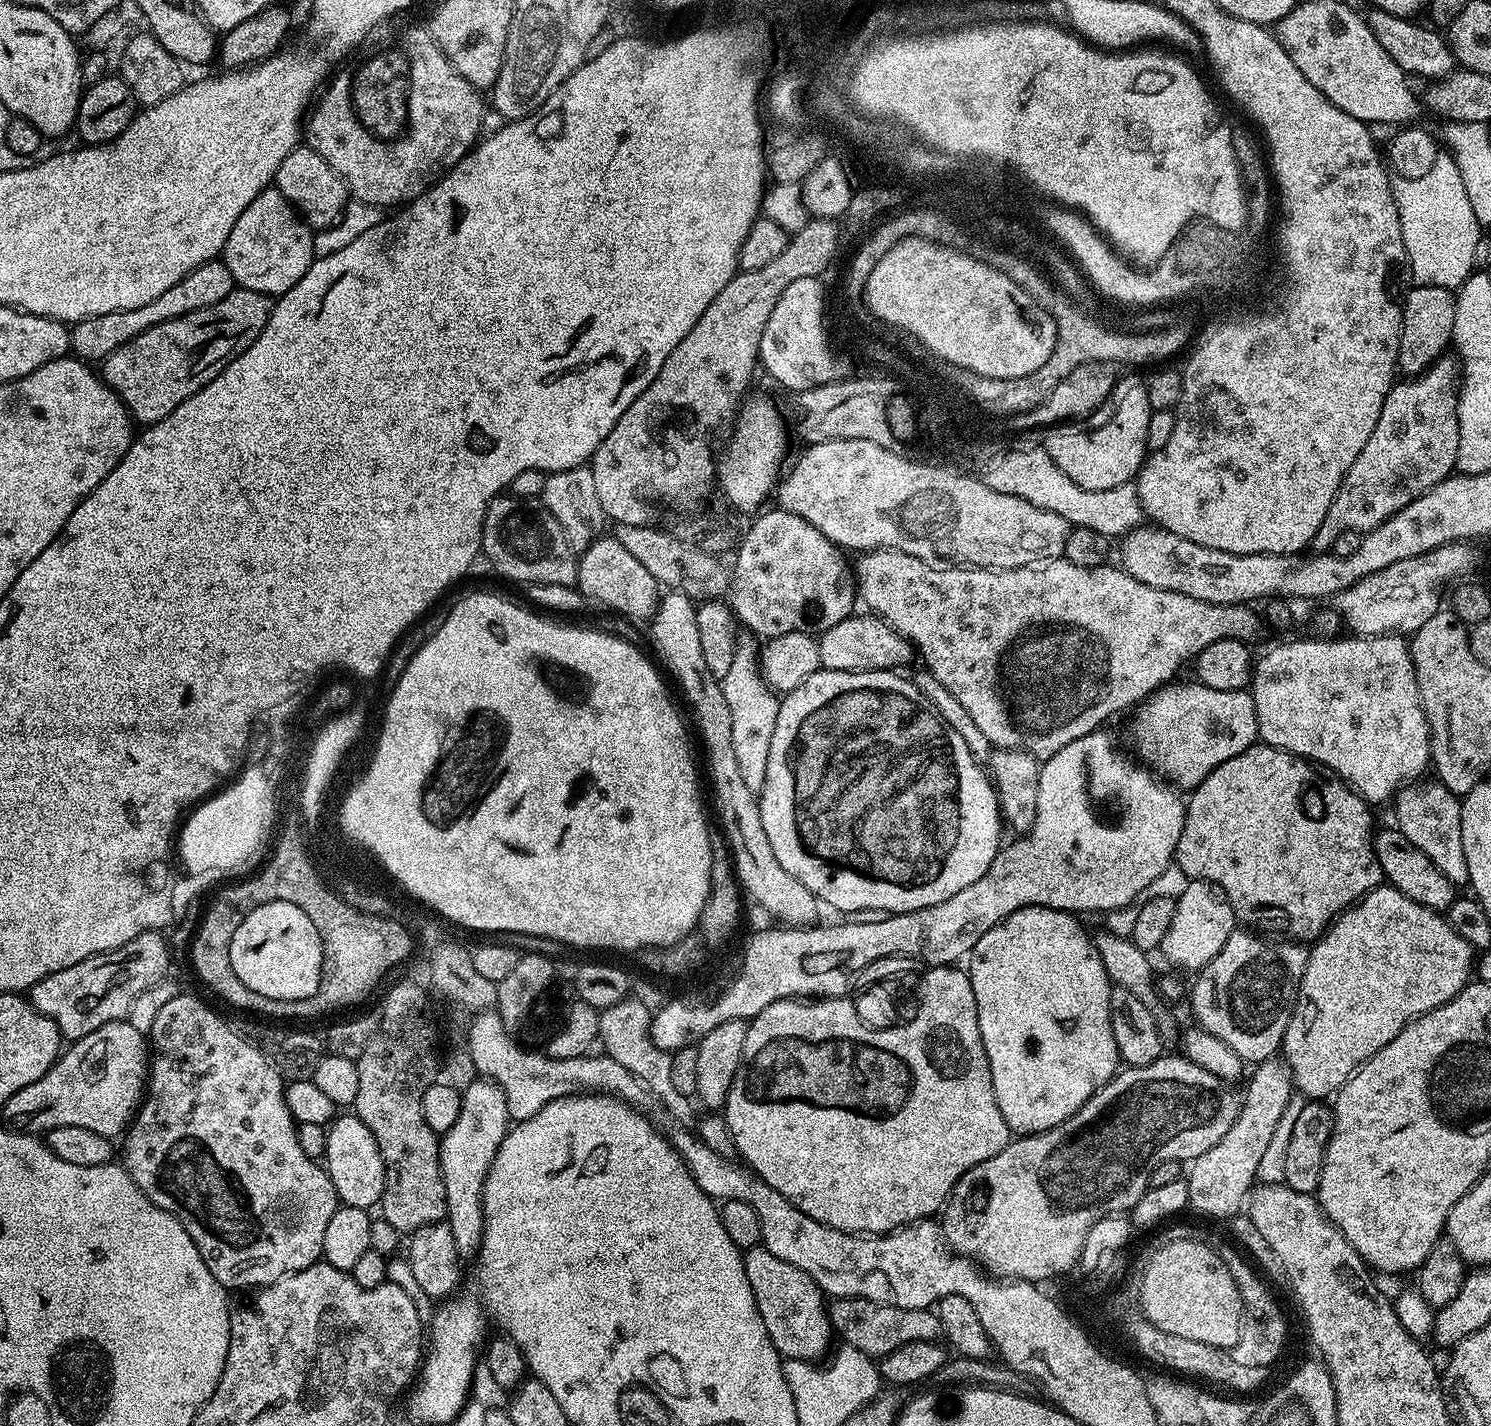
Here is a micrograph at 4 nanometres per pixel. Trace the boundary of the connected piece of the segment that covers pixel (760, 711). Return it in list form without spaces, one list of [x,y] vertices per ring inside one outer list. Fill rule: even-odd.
[[[751,635],[739,637],[734,654],[734,663],[730,666],[730,674],[722,678],[726,706],[730,706],[732,719],[732,737],[734,738],[734,754],[738,761],[738,771],[750,790],[759,793],[766,782],[766,762],[770,759],[770,738],[774,734],[774,722],[778,722],[780,700],[774,695],[764,681],[760,672],[758,644]]]

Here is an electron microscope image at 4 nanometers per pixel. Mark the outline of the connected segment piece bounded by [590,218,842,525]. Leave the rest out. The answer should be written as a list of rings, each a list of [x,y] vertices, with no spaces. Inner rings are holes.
[[[809,219],[807,226],[789,239],[786,250],[782,250],[778,258],[758,270],[737,271],[735,278],[722,286],[718,298],[706,306],[706,314],[694,322],[694,330],[690,330],[690,334],[678,342],[670,358],[662,362],[662,370],[658,370],[654,382],[650,382],[650,386],[646,386],[646,390],[642,390],[642,394],[630,402],[626,414],[618,418],[614,430],[606,434],[591,458],[590,467],[594,474],[598,502],[602,502],[602,510],[609,521],[616,520],[617,525],[650,523],[658,514],[654,507],[648,506],[651,497],[665,497],[667,493],[683,491],[684,487],[708,478],[711,461],[705,433],[728,417],[738,395],[745,395],[749,391],[748,379],[755,374],[756,368],[758,372],[762,330],[766,330],[766,322],[770,322],[770,314],[774,314],[778,298],[782,298],[790,282],[819,276],[829,260],[837,256],[842,244],[840,234],[842,232],[835,219]]]

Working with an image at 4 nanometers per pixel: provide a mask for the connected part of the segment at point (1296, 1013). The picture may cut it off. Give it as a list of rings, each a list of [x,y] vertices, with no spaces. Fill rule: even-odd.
[[[1381,886],[1367,892],[1364,896],[1361,896],[1352,907],[1347,908],[1345,912],[1341,912],[1340,915],[1328,925],[1324,935],[1319,937],[1319,939],[1311,945],[1308,953],[1308,961],[1306,962],[1306,970],[1302,974],[1300,989],[1296,992],[1296,1002],[1292,1006],[1292,1017],[1286,1026],[1286,1034],[1284,1035],[1282,1045],[1282,1056],[1292,1072],[1293,1085],[1295,1085],[1299,1091],[1301,1088],[1301,1090],[1308,1095],[1305,1097],[1308,1098],[1331,1097],[1343,1088],[1345,1082],[1348,1081],[1369,1058],[1374,1054],[1378,1054],[1378,1050],[1382,1050],[1382,1046],[1394,1042],[1394,1038],[1398,1038],[1398,1034],[1411,1020],[1418,1019],[1422,1014],[1426,1014],[1438,1006],[1450,1003],[1450,1001],[1470,983],[1473,976],[1474,950],[1468,945],[1466,938],[1462,938],[1462,934],[1458,934],[1449,926],[1447,915],[1438,913],[1433,910],[1433,908],[1427,908],[1418,902],[1414,902],[1410,898],[1406,898],[1406,894],[1402,894],[1399,890],[1391,886]]]

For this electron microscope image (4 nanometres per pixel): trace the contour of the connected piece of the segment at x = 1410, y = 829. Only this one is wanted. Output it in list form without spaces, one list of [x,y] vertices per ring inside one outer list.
[[[1428,779],[1413,782],[1396,793],[1395,827],[1399,828],[1402,834],[1406,834],[1406,838],[1410,838],[1410,842],[1414,842],[1414,846],[1418,846],[1418,850],[1422,850],[1422,854],[1426,854],[1426,858],[1430,858],[1430,862],[1434,862],[1434,866],[1438,866],[1438,870],[1442,870],[1442,874],[1446,874],[1452,884],[1467,885],[1466,850],[1462,850],[1461,797],[1455,796],[1439,780]]]

